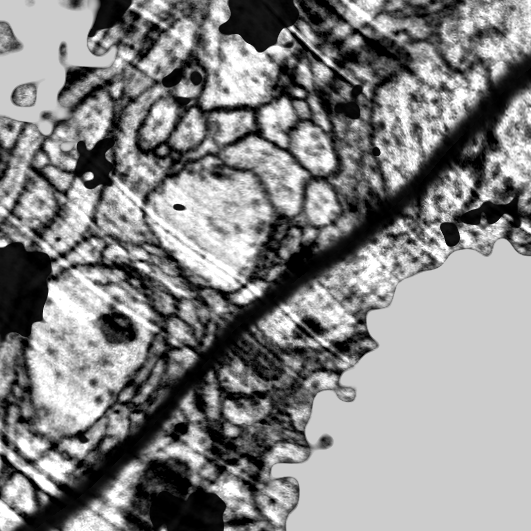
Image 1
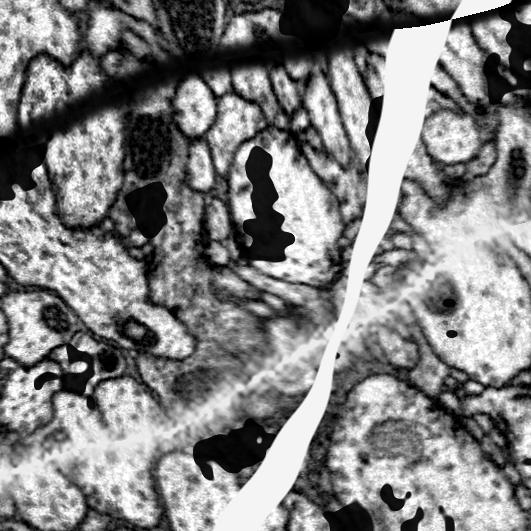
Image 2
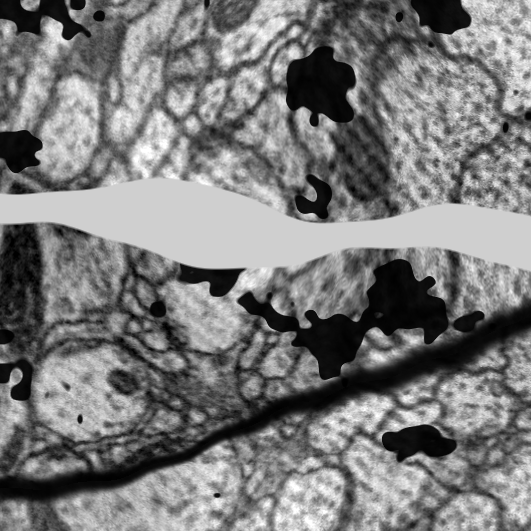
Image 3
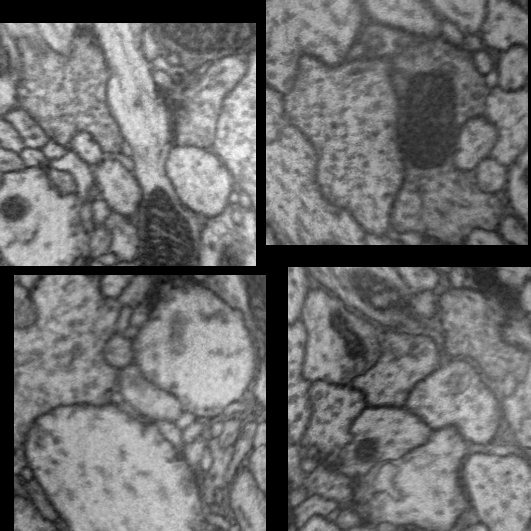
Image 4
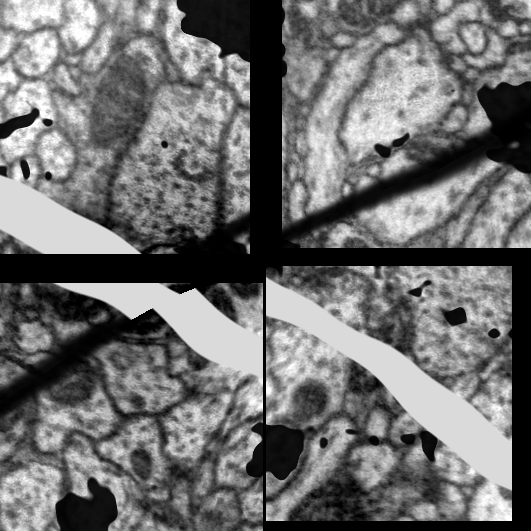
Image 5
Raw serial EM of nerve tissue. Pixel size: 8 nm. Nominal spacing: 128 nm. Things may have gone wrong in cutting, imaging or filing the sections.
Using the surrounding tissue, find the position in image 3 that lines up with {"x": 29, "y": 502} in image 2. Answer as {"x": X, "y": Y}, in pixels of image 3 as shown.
{"x": 478, "y": 529}

